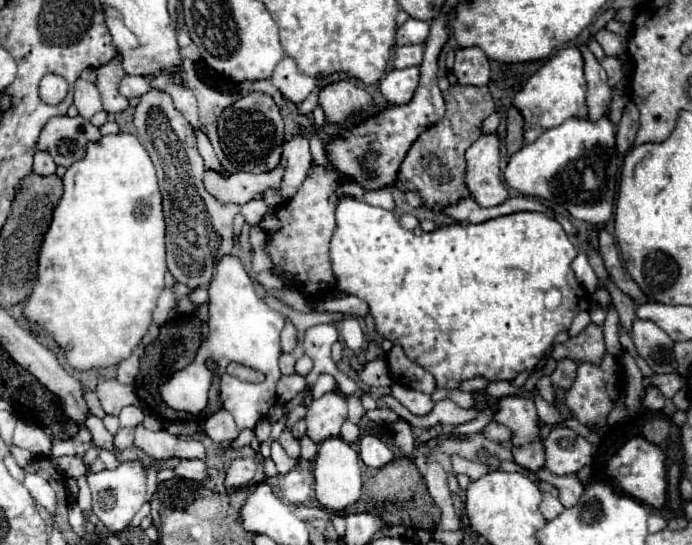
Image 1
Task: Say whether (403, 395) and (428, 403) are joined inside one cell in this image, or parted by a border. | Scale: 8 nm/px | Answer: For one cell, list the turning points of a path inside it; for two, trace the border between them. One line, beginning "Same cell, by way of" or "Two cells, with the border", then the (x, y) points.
Same cell, by way of (413, 406)

